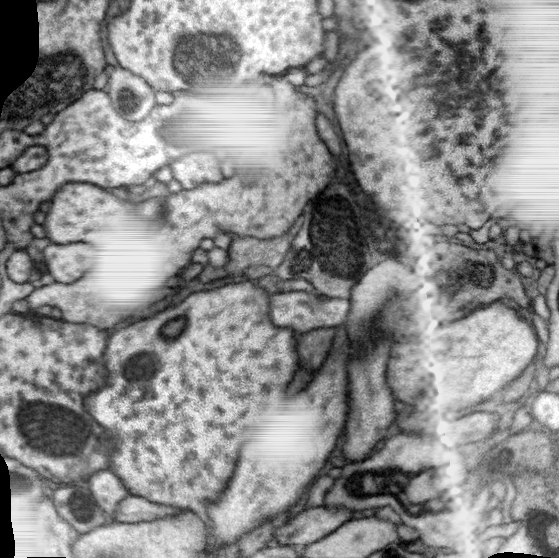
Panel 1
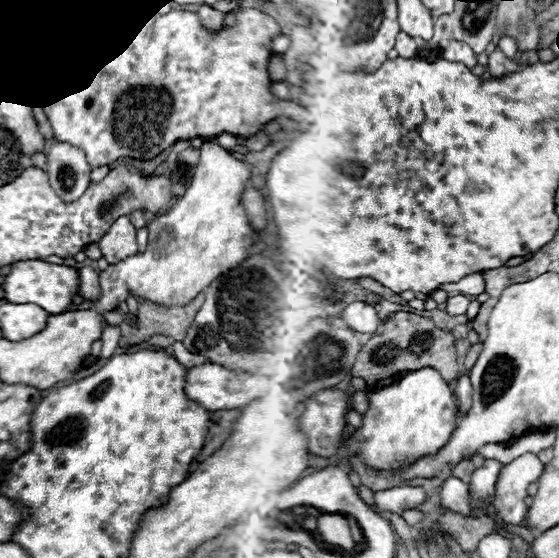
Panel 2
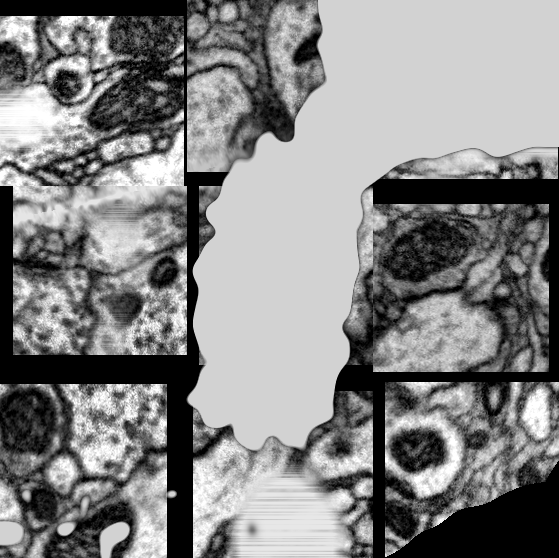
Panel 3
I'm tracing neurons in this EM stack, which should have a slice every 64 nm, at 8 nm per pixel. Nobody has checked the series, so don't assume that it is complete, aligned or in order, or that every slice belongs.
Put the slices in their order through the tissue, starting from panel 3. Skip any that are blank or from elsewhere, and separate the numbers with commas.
3, 1, 2

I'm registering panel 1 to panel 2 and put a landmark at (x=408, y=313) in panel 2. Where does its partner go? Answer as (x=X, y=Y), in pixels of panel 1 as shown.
(x=463, y=247)

